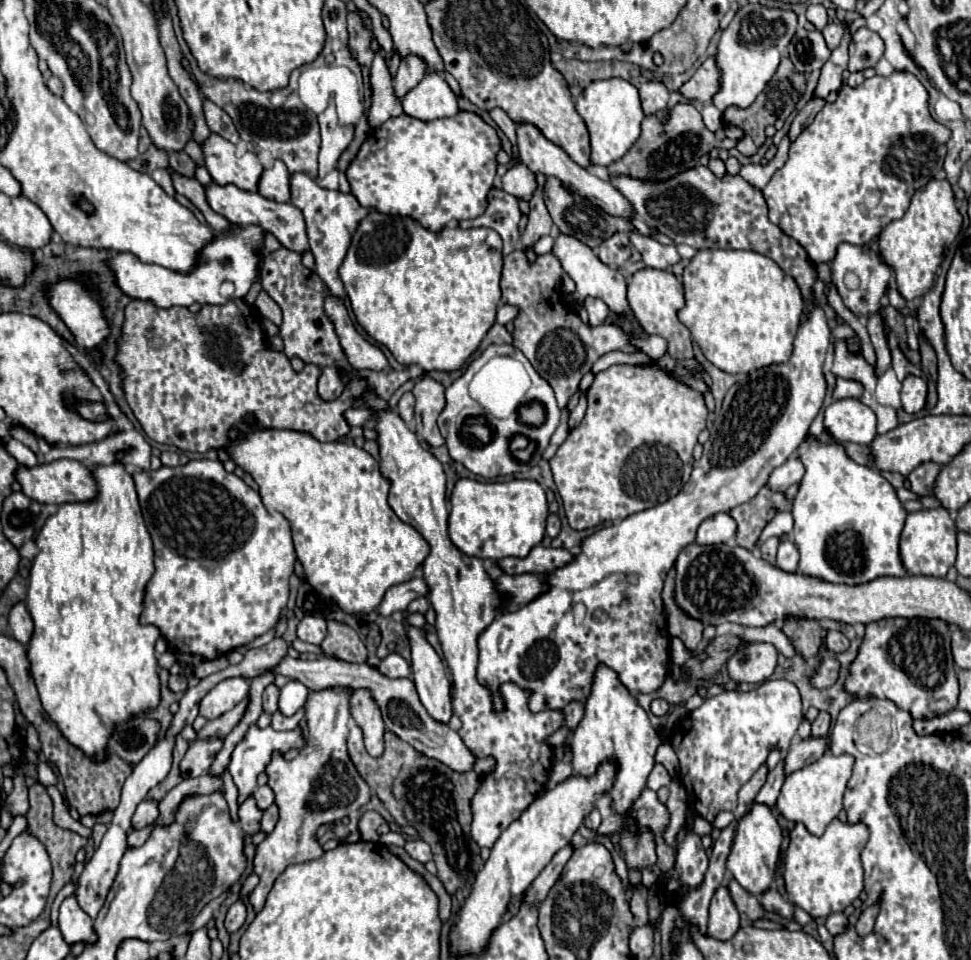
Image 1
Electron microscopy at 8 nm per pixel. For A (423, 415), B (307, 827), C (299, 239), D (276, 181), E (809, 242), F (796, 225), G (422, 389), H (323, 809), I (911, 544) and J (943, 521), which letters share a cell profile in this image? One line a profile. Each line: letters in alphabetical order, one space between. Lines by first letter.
A G
B H
C
D
E F
I J

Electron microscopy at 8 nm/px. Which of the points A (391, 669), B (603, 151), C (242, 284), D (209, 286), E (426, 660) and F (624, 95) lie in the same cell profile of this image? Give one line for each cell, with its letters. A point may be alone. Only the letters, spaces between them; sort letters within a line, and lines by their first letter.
A
B F
C D
E

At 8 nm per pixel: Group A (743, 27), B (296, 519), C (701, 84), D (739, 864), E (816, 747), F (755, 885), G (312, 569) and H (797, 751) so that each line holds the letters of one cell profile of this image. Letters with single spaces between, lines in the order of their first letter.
A
B G
C
D F
E H

